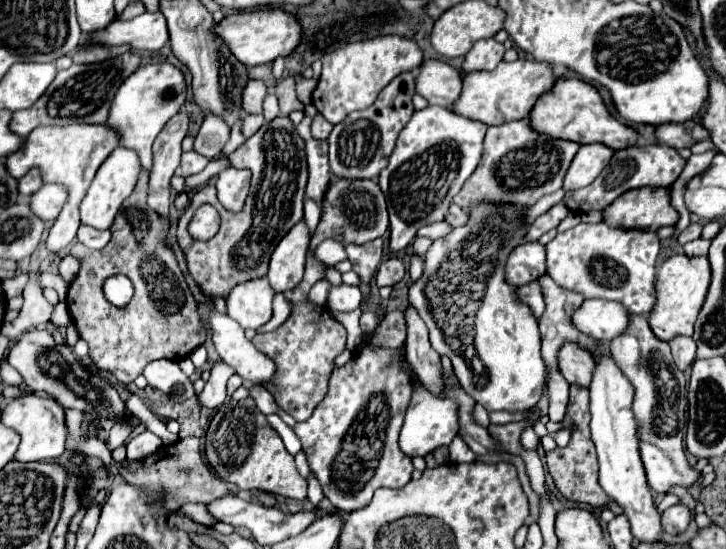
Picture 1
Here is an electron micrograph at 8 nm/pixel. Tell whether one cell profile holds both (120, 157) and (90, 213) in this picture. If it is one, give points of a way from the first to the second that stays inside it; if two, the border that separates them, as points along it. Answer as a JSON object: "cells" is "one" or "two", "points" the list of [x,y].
{"cells":"one","points":[[104,179]]}

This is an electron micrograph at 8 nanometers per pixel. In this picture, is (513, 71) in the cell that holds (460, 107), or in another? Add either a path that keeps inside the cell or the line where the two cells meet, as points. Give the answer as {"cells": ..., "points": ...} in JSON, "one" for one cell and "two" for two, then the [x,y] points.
{"cells":"one","points":[[468,97]]}

